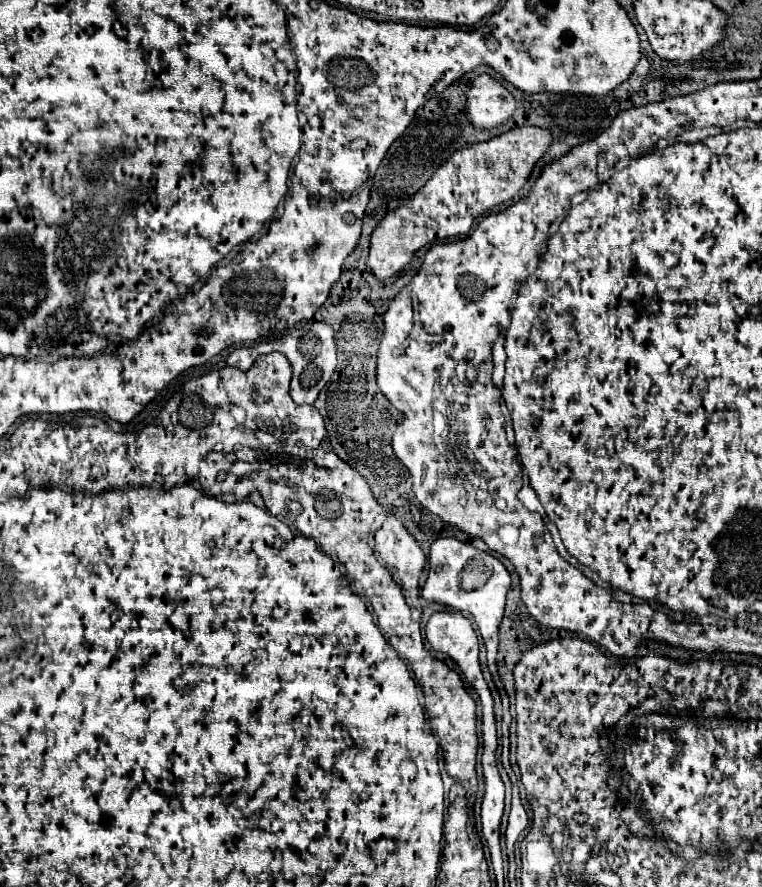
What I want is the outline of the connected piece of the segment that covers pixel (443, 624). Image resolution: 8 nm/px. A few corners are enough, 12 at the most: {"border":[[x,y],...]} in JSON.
{"border":[[436,612],[426,640],[448,654],[464,678],[492,706],[478,660],[478,638],[468,618]]}

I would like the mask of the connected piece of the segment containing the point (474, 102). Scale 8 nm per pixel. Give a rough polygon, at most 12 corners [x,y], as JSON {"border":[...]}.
{"border":[[490,74],[468,94],[468,118],[492,128],[512,116],[512,94]]}

